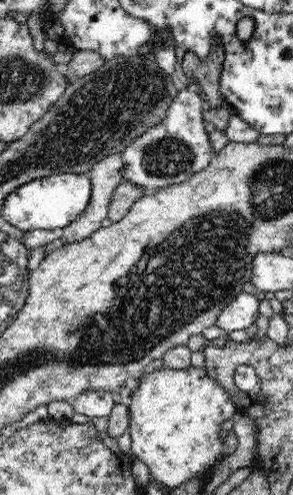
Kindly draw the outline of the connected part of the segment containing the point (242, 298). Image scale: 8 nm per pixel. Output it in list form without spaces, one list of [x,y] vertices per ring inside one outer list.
[[[241,291],[230,300],[227,308],[219,312],[215,325],[228,333],[236,330],[246,331],[259,314],[259,300],[254,295]]]

